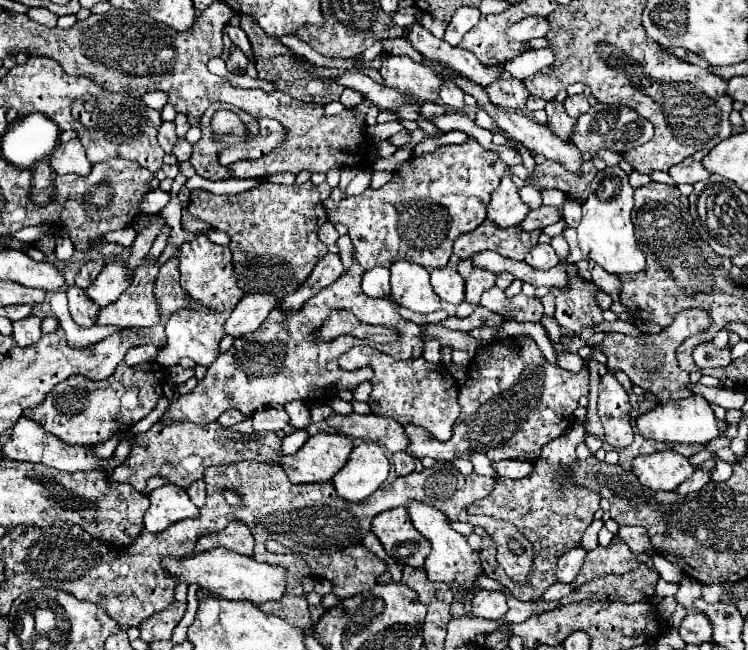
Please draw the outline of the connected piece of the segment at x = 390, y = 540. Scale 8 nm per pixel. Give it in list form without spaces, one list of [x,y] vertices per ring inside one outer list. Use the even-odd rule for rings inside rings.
[[[402,506],[378,514],[372,520],[372,532],[382,542],[386,554],[398,564],[422,568],[430,554],[430,542],[418,536],[418,530],[410,524],[410,514]]]

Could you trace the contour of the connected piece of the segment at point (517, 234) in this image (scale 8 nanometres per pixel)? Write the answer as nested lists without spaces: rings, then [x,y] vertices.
[[[490,220],[482,222],[476,230],[462,234],[454,242],[458,258],[470,258],[478,252],[492,250],[510,260],[524,260],[524,256],[538,244],[540,232],[522,232],[522,228],[498,228]]]

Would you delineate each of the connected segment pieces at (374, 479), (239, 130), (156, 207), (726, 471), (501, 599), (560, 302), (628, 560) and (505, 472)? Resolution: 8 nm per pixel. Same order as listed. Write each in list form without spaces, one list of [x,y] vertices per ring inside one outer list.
[[[374,442],[358,444],[346,466],[332,478],[338,496],[350,502],[360,502],[376,492],[388,478],[390,462],[384,450]]]
[[[220,110],[220,112],[214,114],[212,128],[214,128],[216,138],[222,138],[222,134],[246,136],[246,128],[244,128],[242,120],[234,112],[226,112],[226,110]]]
[[[152,190],[144,196],[140,210],[144,214],[158,214],[166,204],[170,202],[170,192],[162,192],[162,190]]]
[[[718,460],[711,479],[714,482],[726,481],[730,478],[731,474],[732,466],[728,462]]]
[[[480,590],[474,598],[472,598],[472,614],[480,616],[480,618],[502,618],[508,612],[508,604],[506,604],[506,596],[500,592],[490,592],[490,590]]]
[[[574,264],[570,266],[568,274],[570,274],[570,290],[568,292],[552,290],[552,294],[556,296],[556,320],[568,332],[580,334],[582,328],[586,326],[594,328],[600,322],[604,322],[604,318],[602,310],[594,304],[592,292],[596,290],[596,286],[590,282],[582,282],[576,276],[578,268]]]
[[[614,536],[606,548],[598,546],[586,554],[586,560],[574,582],[574,588],[580,588],[582,584],[586,584],[590,580],[602,578],[608,574],[622,576],[622,574],[638,568],[638,564],[640,562],[636,560],[634,552],[628,548],[628,544],[620,536]]]
[[[500,460],[500,462],[492,462],[496,474],[502,478],[522,478],[528,472],[532,472],[534,464],[532,462],[522,462],[522,460]]]

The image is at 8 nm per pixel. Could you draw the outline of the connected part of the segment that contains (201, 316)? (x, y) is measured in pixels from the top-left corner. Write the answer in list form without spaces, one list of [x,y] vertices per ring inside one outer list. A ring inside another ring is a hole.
[[[198,234],[190,242],[184,242],[180,248],[180,286],[184,288],[186,296],[190,300],[198,300],[200,310],[190,312],[188,308],[182,308],[170,316],[170,320],[164,324],[168,344],[164,350],[158,352],[158,364],[162,366],[174,366],[178,364],[180,356],[192,358],[200,366],[210,366],[216,356],[220,354],[220,340],[224,338],[224,324],[234,310],[234,306],[242,300],[244,292],[236,284],[234,264],[232,264],[232,252],[230,248],[218,246],[210,242],[204,234]]]

